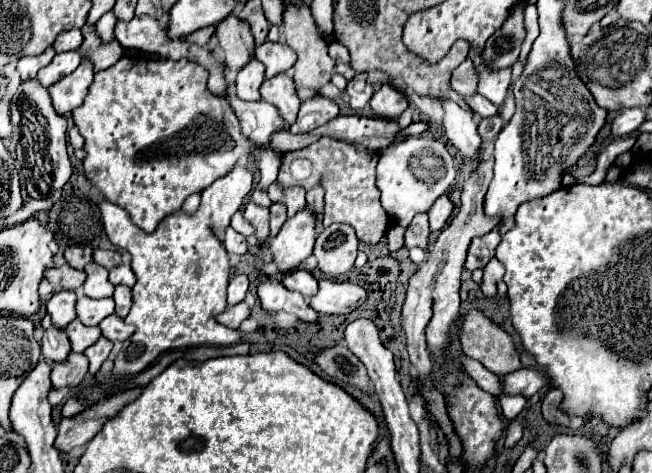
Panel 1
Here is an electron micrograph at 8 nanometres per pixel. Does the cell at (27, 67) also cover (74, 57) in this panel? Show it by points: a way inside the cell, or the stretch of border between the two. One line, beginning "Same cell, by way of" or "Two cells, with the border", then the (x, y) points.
Two cells, with the border (36, 79), (38, 72), (42, 68), (48, 66), (48, 64), (52, 62), (54, 56), (56, 56), (57, 53)

